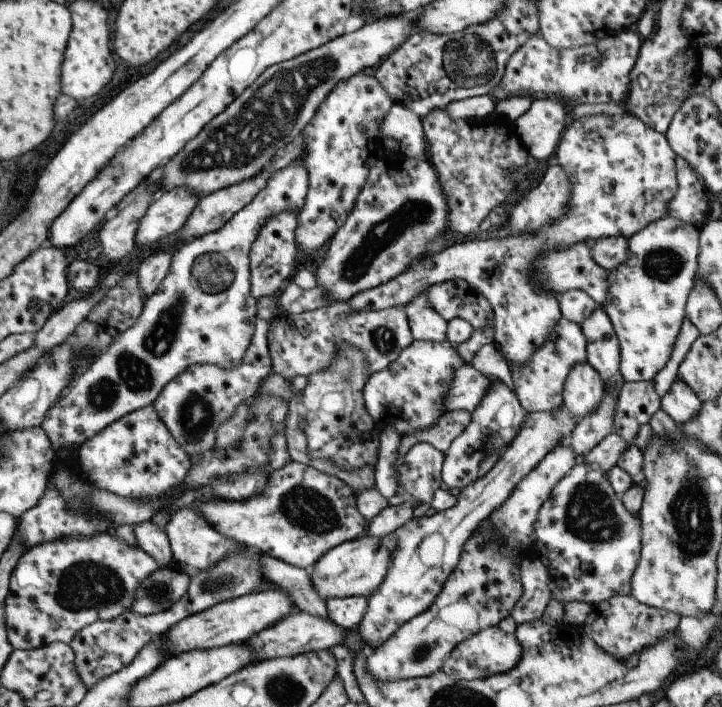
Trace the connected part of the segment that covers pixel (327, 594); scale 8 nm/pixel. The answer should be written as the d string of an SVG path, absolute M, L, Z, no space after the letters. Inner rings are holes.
M367 534L335 545L312 564L313 572L309 575L311 586L323 601L343 597L367 598L385 578L393 549L394 540L391 536L377 538Z

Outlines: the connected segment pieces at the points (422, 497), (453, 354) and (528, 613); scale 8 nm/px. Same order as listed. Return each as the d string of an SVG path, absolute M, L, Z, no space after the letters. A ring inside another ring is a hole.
M415 443L394 461L394 480L398 486L394 498L406 501L415 517L427 512L433 493L441 486L443 457L430 444Z
M418 341L404 348L383 370L371 373L362 388L362 399L377 430L393 428L400 438L427 431L438 421L444 410L444 395L452 384L453 373L464 360L453 345L445 341Z
M521 558L520 583L522 593L510 612L516 626L541 618L547 601L552 598L548 587L549 582L547 570L538 558Z

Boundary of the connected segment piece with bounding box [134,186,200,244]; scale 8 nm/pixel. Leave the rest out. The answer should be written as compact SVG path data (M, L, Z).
M187 187L167 189L155 197L138 222L135 243L151 244L163 236L178 232L200 198Z

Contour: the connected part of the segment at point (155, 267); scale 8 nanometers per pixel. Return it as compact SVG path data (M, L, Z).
M157 251L140 262L136 274L138 285L144 292L144 298L147 298L159 286L169 270L171 259L172 254L169 251Z

